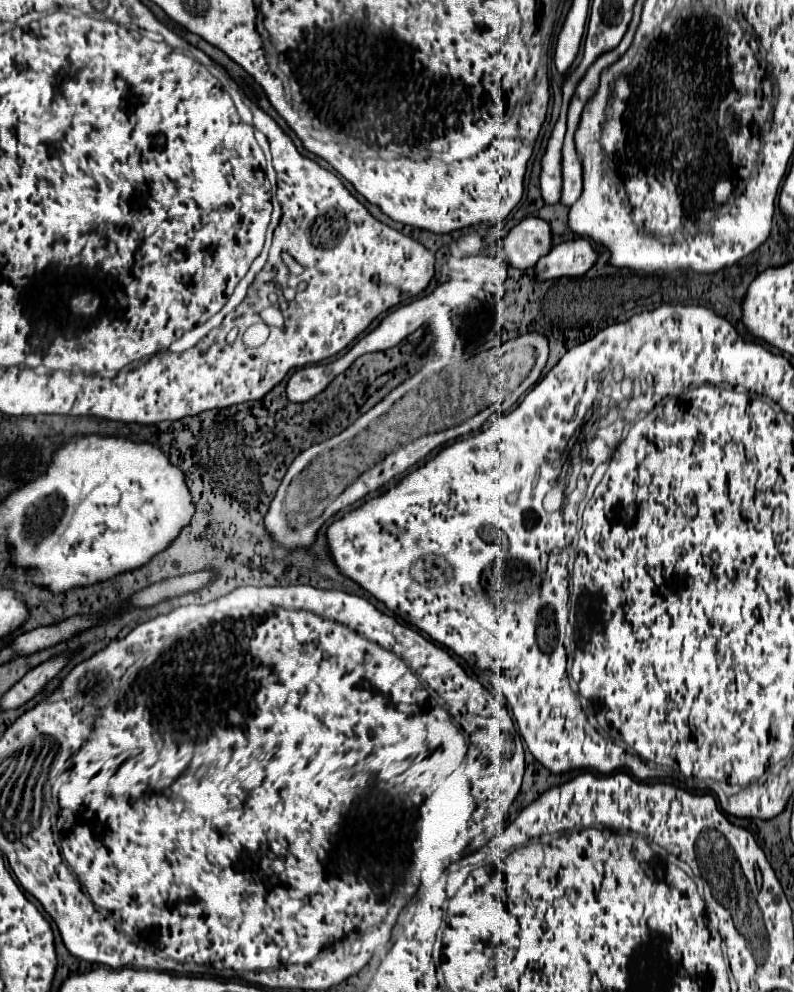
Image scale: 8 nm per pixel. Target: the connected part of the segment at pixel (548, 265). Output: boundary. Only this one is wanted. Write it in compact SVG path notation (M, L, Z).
M587 239L565 241L553 245L543 259L535 265L535 279L549 281L557 277L579 277L593 267L597 261L597 253L593 251Z

